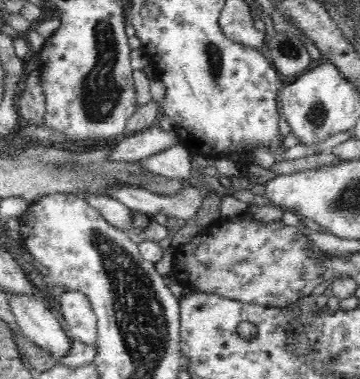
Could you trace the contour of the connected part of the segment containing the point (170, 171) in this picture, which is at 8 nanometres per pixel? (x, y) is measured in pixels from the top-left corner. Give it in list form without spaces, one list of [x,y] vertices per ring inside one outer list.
[[[179,143],[165,152],[143,158],[143,160],[139,160],[139,163],[157,174],[177,180],[189,180],[189,172],[191,172],[189,155],[189,149]]]

